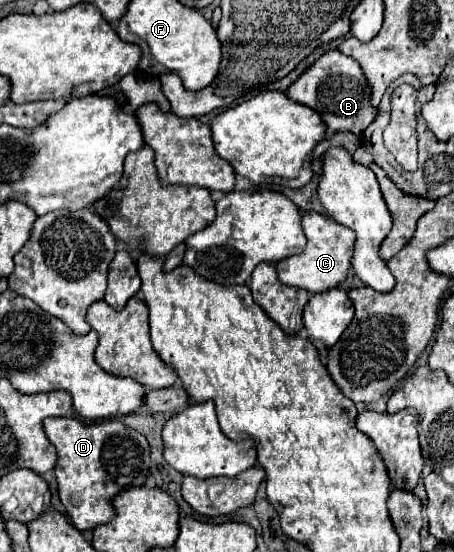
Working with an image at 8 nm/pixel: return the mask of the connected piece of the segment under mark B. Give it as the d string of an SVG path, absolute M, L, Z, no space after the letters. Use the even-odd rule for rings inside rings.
M340 50L326 52L316 60L286 92L288 98L302 102L316 110L326 122L330 132L352 132L360 136L380 114L378 108L370 104L370 88L366 84L364 72L354 58L342 54Z

